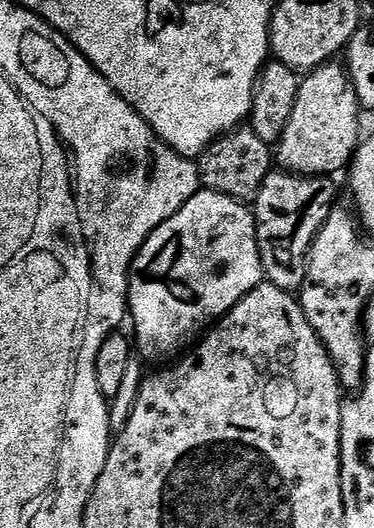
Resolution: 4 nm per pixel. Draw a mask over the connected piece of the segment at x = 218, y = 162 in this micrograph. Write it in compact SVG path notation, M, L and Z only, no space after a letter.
M236 127L211 142L209 148L199 154L197 164L203 189L212 189L215 193L224 193L226 197L247 203L273 171L273 149L250 127Z

